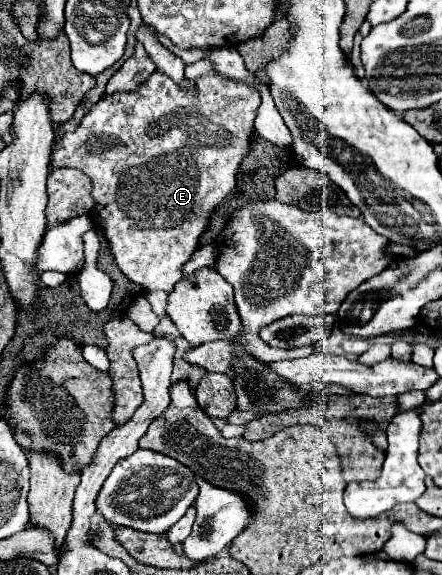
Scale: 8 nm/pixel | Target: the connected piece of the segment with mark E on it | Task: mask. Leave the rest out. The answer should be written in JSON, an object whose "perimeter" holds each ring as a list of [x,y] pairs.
{"perimeter":[[[155,70],[133,92],[105,94],[81,124],[53,146],[51,154],[53,168],[75,168],[89,176],[95,198],[91,222],[107,234],[119,270],[131,282],[167,294],[181,280],[181,268],[197,250],[197,240],[205,232],[211,212],[235,190],[235,174],[249,152],[253,120],[261,104],[259,88],[243,80],[209,74],[193,80],[193,84],[195,90],[183,90],[167,74]]]}

